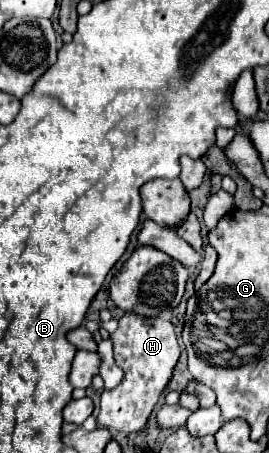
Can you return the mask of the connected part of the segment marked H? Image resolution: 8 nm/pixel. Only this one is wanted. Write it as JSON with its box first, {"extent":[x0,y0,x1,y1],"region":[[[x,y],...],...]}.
{"extent":[97,313,181,433],"region":[[[125,313],[119,319],[119,327],[111,333],[115,363],[123,369],[123,381],[111,389],[101,393],[101,411],[97,417],[99,427],[117,429],[125,433],[133,433],[143,429],[149,413],[153,411],[159,395],[167,387],[173,367],[179,359],[181,350],[171,322],[162,322],[159,317],[144,317],[134,313]]]}

